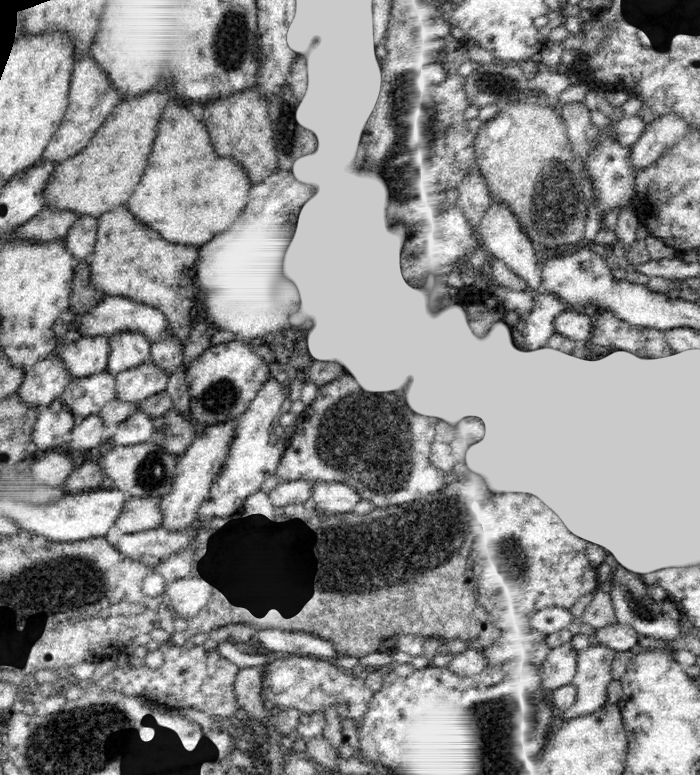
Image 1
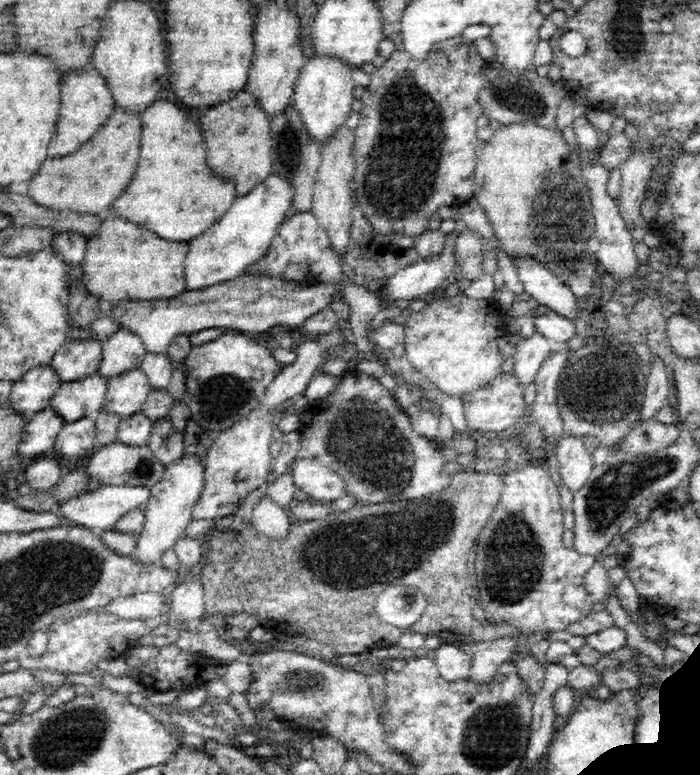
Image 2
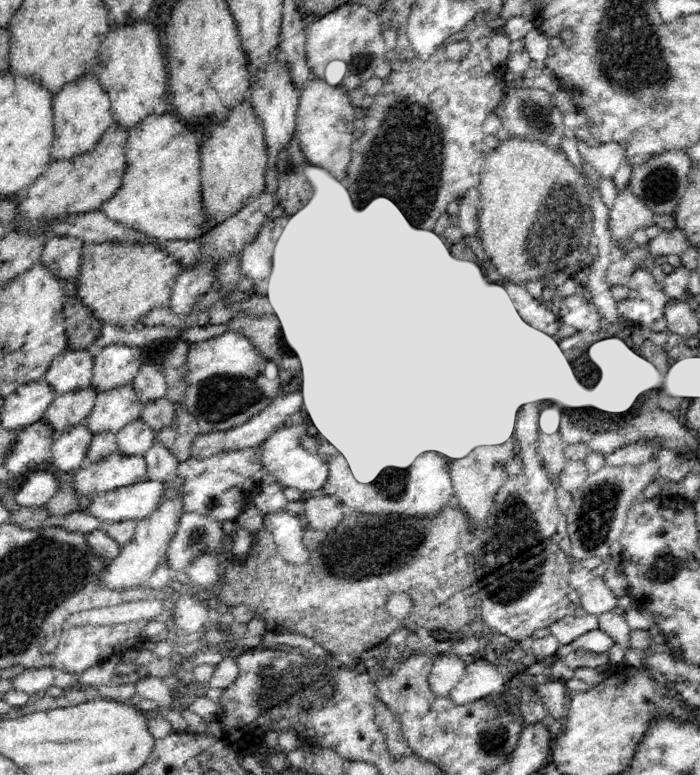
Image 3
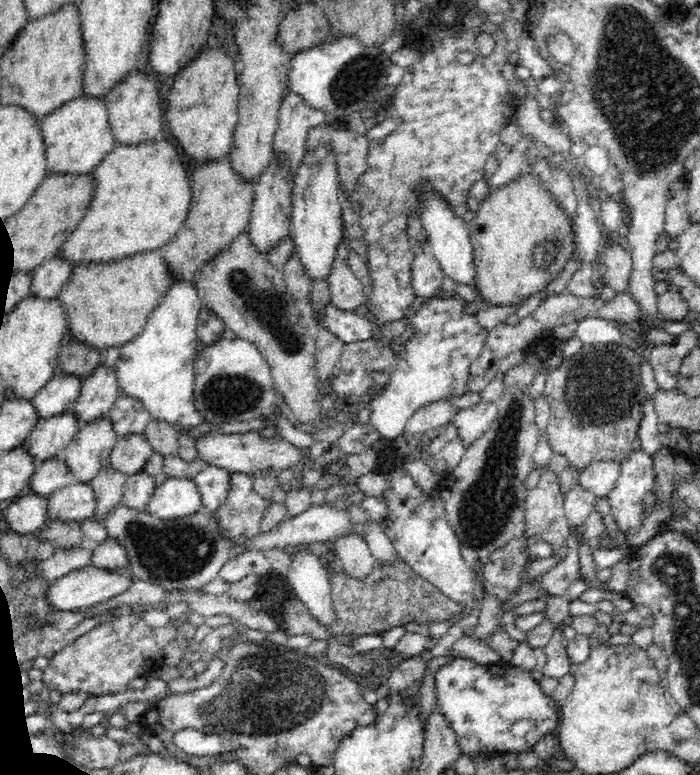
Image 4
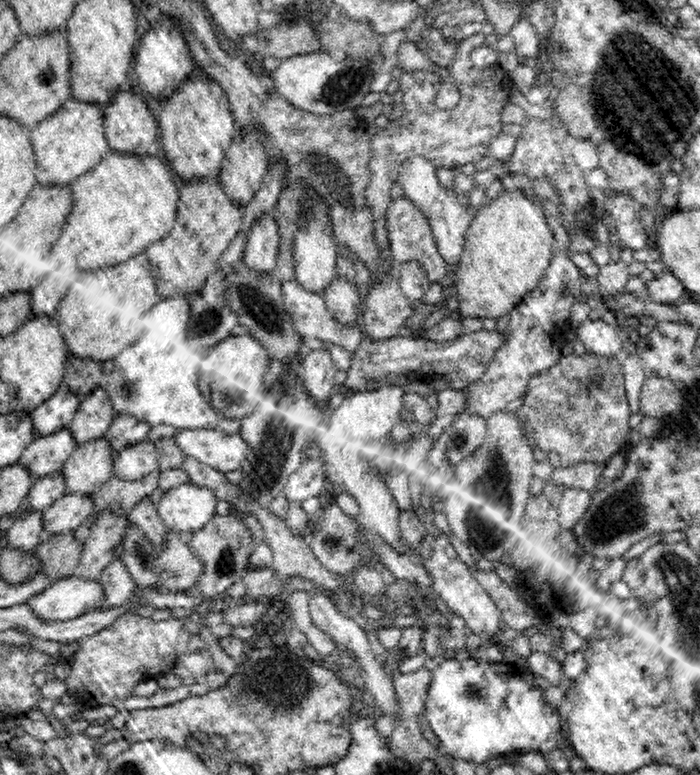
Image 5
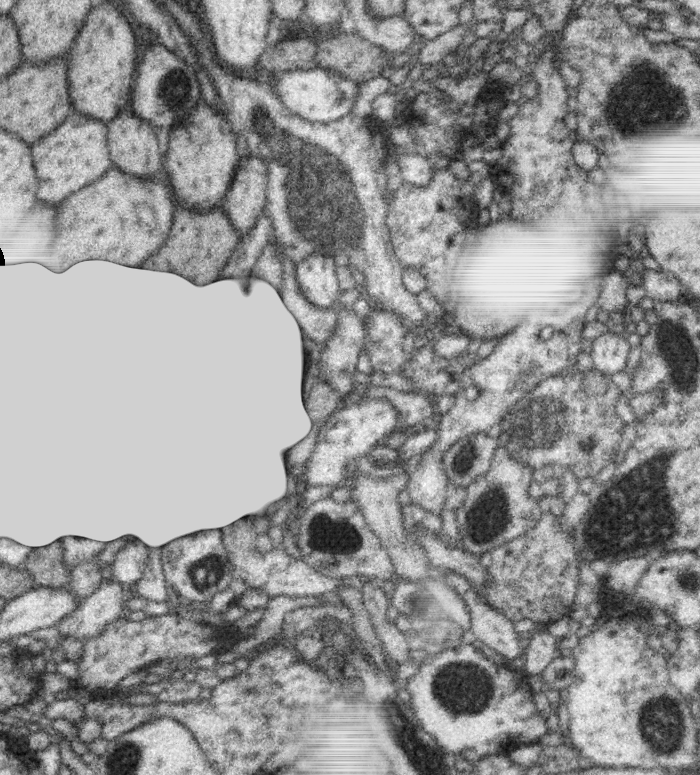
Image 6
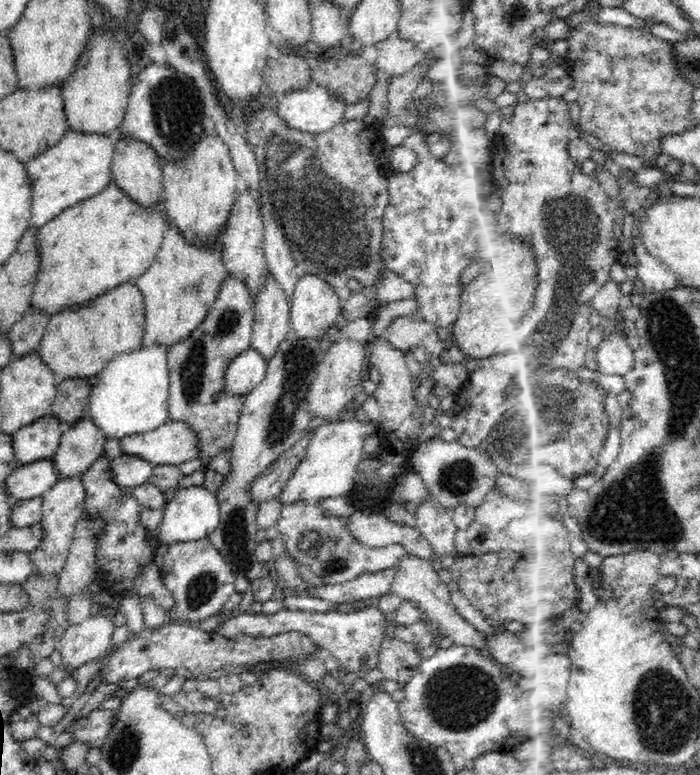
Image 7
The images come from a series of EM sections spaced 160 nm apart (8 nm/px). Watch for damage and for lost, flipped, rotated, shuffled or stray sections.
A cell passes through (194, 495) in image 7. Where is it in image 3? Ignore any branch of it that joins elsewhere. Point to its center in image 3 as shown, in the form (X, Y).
(138, 502)

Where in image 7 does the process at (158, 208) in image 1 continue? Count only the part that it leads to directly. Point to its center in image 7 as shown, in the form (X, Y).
(90, 248)

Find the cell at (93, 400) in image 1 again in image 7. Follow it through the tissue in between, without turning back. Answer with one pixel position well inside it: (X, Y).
(30, 482)

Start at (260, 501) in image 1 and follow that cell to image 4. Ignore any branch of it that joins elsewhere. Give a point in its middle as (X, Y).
(309, 580)

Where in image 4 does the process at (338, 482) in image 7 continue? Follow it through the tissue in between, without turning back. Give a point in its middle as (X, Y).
(434, 363)

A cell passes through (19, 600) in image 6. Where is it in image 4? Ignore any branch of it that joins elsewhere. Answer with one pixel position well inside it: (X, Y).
(89, 586)

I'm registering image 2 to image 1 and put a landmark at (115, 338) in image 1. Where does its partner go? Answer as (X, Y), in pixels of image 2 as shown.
(114, 332)

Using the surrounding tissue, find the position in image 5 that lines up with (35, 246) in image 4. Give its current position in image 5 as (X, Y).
(27, 246)

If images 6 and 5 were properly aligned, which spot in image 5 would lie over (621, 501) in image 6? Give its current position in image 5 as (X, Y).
(616, 498)

